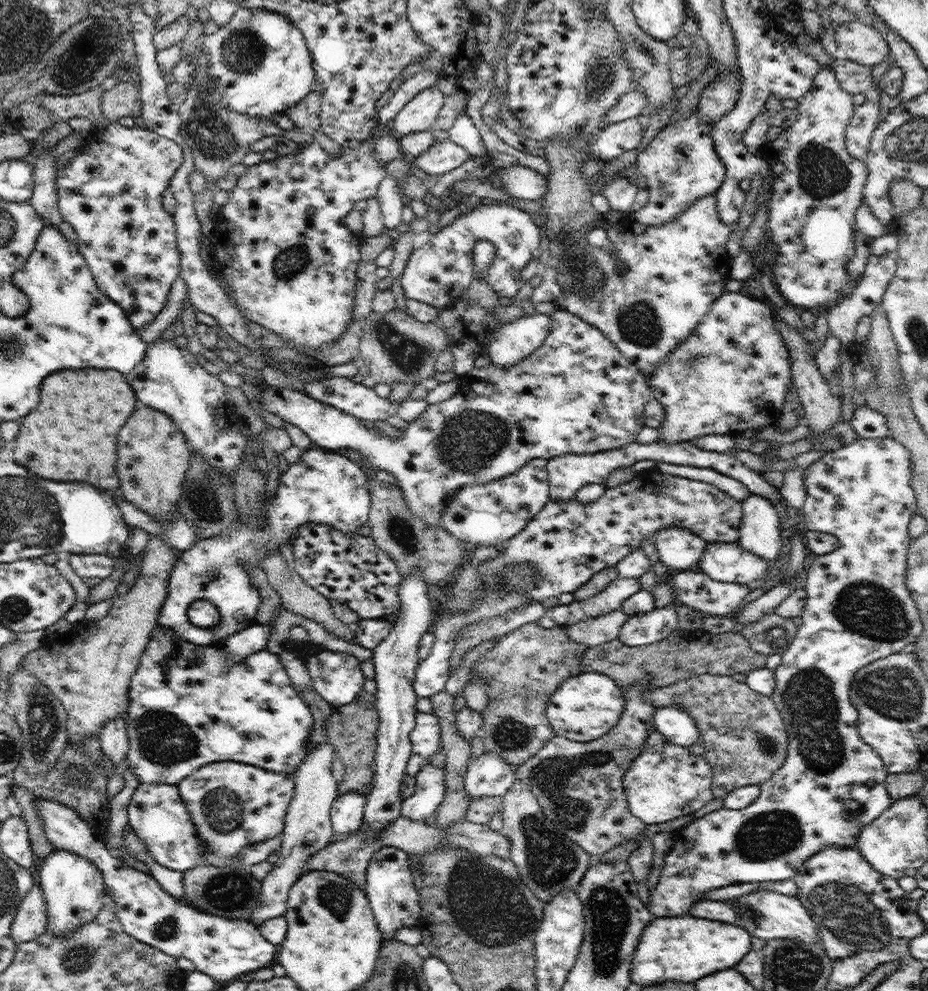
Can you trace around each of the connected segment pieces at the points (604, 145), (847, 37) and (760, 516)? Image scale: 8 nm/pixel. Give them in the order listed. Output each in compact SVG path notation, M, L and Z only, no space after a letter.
M638 117L610 123L593 140L594 155L602 159L616 159L620 154L638 146L644 130L644 125L638 121Z
M858 19L838 24L834 28L834 39L839 54L862 66L882 64L890 54L888 42L872 25Z
M751 494L741 503L743 515L738 544L770 562L778 559L787 547L778 509L762 495Z

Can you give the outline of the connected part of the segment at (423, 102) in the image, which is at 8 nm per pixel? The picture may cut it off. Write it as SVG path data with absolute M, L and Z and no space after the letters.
M434 83L416 94L395 117L391 126L399 140L412 132L428 131L435 128L436 117L440 114L446 94Z

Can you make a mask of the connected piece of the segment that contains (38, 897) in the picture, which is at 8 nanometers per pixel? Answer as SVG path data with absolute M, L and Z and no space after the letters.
M34 882L18 907L11 925L10 936L14 943L25 943L47 931L46 899L39 882Z

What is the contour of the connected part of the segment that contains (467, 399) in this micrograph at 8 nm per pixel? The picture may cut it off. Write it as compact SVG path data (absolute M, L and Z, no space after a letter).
M558 310L550 316L551 324L550 331L544 343L534 352L530 353L525 360L520 360L511 366L497 366L496 364L488 364L484 368L474 368L467 374L456 378L459 383L458 393L442 402L436 402L435 404L429 404L424 412L418 416L418 419L408 423L408 427L402 431L402 436L399 440L396 438L390 438L386 434L377 434L375 430L370 430L366 427L367 422L358 417L354 417L342 409L338 409L332 405L327 405L322 401L316 400L311 396L308 396L306 392L300 393L292 388L287 387L267 387L265 385L255 389L260 391L262 396L262 407L276 416L280 416L285 422L290 422L294 426L298 426L299 430L302 430L312 440L314 447L331 450L336 452L345 452L346 450L355 450L366 460L370 462L370 466L374 466L377 470L386 470L390 472L392 476L396 476L397 486L404 494L406 502L408 502L408 508L412 510L412 514L420 520L426 520L426 524L430 526L442 525L442 512L446 508L446 504L454 498L454 494L464 488L464 486L470 486L470 484L486 484L492 482L492 480L498 480L514 474L532 459L546 459L554 456L564 455L566 453L574 454L590 454L600 451L613 450L614 448L621 448L628 444L637 442L642 426L644 426L644 410L647 402L653 397L651 388L649 385L648 377L642 375L642 372L638 371L638 368L631 364L625 356L618 351L618 348L603 334L598 328L595 328L592 324L585 322L578 316L575 316L572 312L567 310Z

